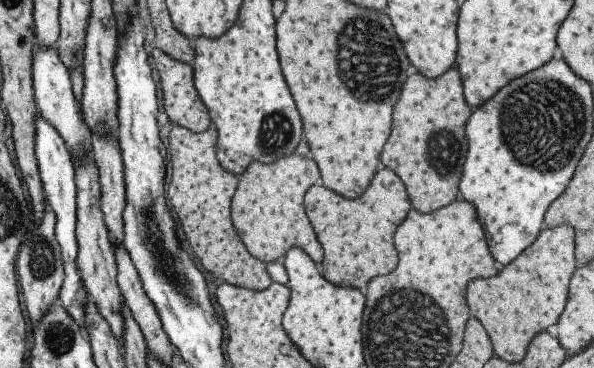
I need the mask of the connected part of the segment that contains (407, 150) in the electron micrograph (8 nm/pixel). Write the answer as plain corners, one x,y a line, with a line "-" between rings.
454,67
438,80
426,80
416,72
402,86
392,110
392,132
382,148
380,162
402,180
412,208
422,214
434,212
456,198
466,154
464,124
468,116
470,106
465,103
463,86

